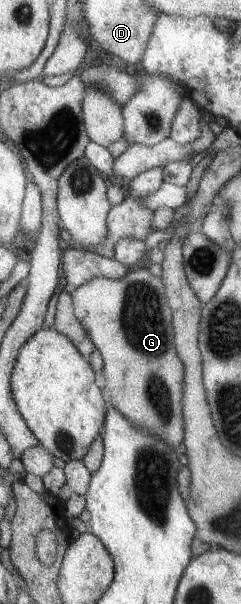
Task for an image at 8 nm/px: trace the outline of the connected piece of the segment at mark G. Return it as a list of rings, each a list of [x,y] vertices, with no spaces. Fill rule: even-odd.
[[[129,268],[122,278],[92,278],[70,289],[70,298],[74,318],[102,356],[105,399],[134,426],[177,448],[184,436],[180,404],[184,366],[174,348],[172,312],[164,298],[162,280],[146,268]]]

